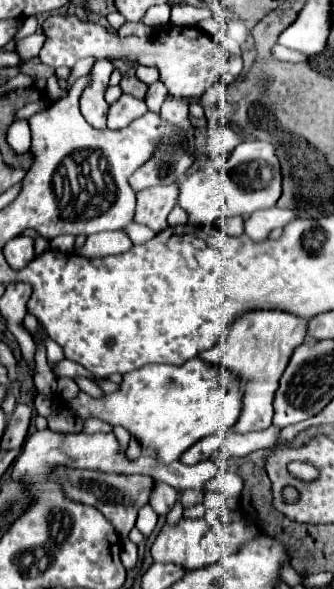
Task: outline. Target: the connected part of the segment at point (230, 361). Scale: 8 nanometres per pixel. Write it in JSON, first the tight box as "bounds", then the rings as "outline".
{"bounds":[200,309,308,433],"outline":[[[254,309],[242,313],[230,329],[226,329],[224,337],[216,343],[216,347],[208,349],[200,355],[200,359],[218,365],[232,365],[234,373],[240,373],[244,379],[244,401],[242,401],[242,415],[240,421],[232,427],[236,433],[250,433],[250,431],[264,431],[272,425],[272,399],[278,389],[278,379],[284,373],[294,349],[304,343],[308,331],[308,319],[296,317],[284,311],[268,311],[268,309]]]}

